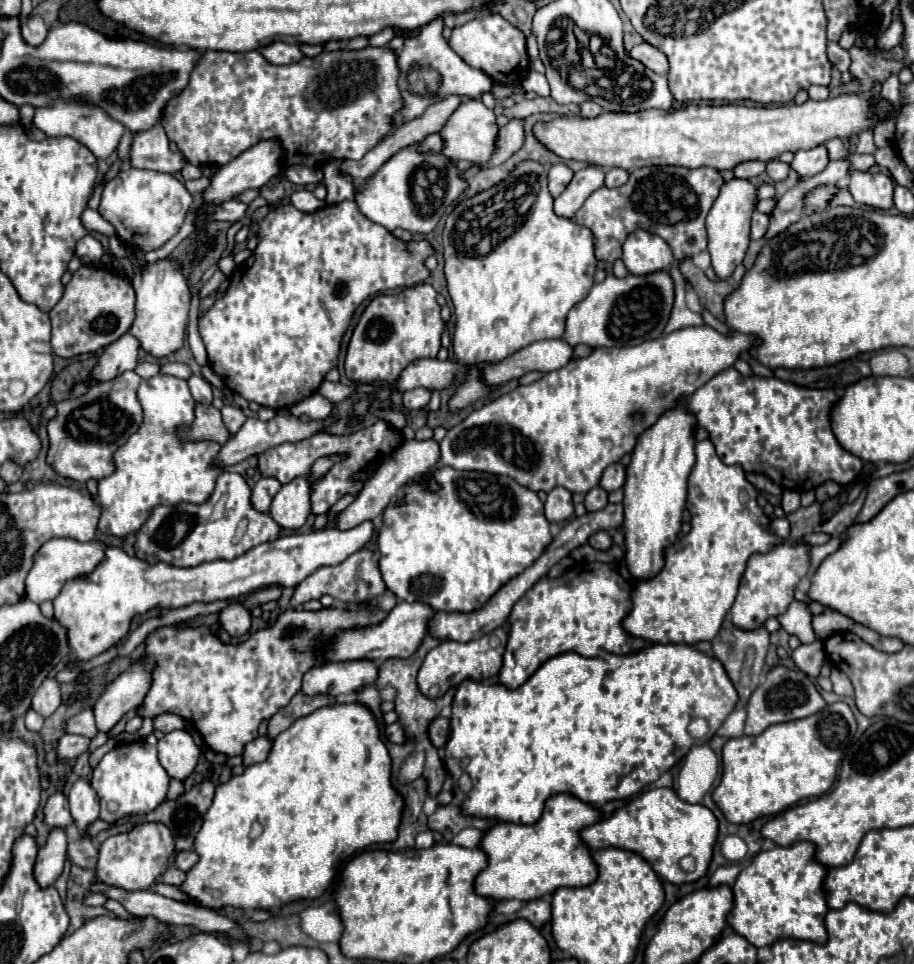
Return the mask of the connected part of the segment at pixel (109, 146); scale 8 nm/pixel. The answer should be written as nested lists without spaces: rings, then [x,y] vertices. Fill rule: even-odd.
[[[56,101],[56,105],[52,105],[50,109],[36,109],[34,115],[34,125],[44,131],[48,137],[72,137],[76,141],[80,141],[82,145],[86,145],[98,159],[106,159],[108,155],[112,155],[120,143],[120,137],[124,133],[124,127],[118,121],[112,121],[102,109],[94,109],[88,103],[82,101]]]

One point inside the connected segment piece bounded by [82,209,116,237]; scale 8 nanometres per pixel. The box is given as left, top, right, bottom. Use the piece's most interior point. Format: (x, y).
(93, 221)

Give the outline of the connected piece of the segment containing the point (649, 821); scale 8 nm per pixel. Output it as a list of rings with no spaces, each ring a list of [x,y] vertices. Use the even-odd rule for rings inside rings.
[[[650,787],[632,797],[632,811],[628,807],[616,809],[610,817],[580,831],[582,841],[588,845],[588,849],[596,851],[604,847],[618,847],[638,853],[646,863],[652,865],[652,869],[664,881],[676,885],[696,881],[706,873],[708,863],[712,859],[716,833],[718,833],[718,821],[710,809],[706,809],[704,805],[692,805],[680,801],[680,797],[676,797],[676,791],[668,787]],[[686,855],[696,859],[694,873],[682,873],[678,865],[680,859]]]

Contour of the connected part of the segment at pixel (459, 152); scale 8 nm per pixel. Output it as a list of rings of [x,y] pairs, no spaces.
[[[466,99],[456,107],[456,111],[446,121],[446,125],[440,129],[440,137],[444,143],[440,153],[448,159],[466,159],[472,163],[482,163],[494,151],[496,133],[498,133],[498,125],[496,125],[496,115],[492,113],[492,109],[484,107],[480,99]]]

